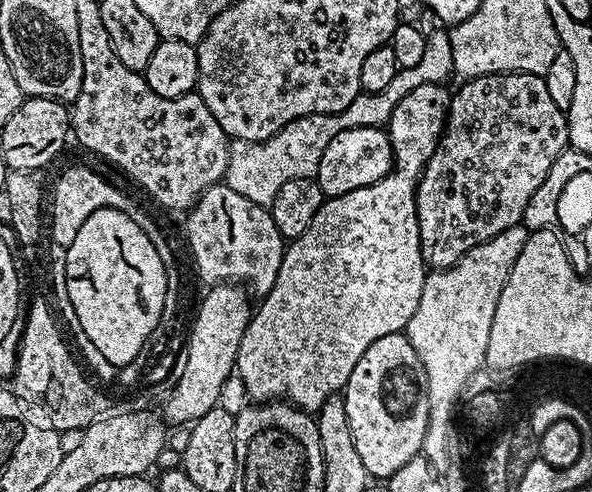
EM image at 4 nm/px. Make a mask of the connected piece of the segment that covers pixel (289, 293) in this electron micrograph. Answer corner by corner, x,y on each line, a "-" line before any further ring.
428,82
422,87
417,87
406,95
394,107
387,123
388,138
392,144
392,156
398,159
398,164
391,173
386,174
378,183
358,187
346,195
327,198
322,207
318,207
318,215
314,215
314,220
310,222
310,227
302,231
302,235
291,238
290,244
284,250
282,267
278,267
278,279
274,279
274,287
270,287
268,294
255,306
250,323
242,335
242,343
238,347
236,356
235,372
240,373
240,381
244,384
246,392
252,396
251,400
256,403
267,403
277,399
283,399
291,403
298,409
303,409
305,413
313,415
319,414
322,406
328,404
333,397
343,394
346,383
350,379
350,371
354,371
354,366
358,364
358,359
366,355
366,347
370,343
375,343
377,339
382,339
382,335
390,335
407,330
410,319
414,311
418,311
418,299
422,299
422,287
426,276
426,266
422,259
420,250
420,236
418,235
418,215
416,214
416,185
420,182
421,175
424,174
426,163
430,155
440,145
440,137
444,133
444,126
448,123
448,108
452,106
452,93
447,84
436,84

